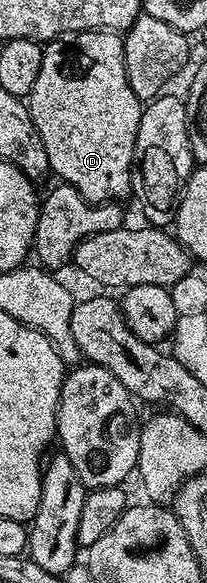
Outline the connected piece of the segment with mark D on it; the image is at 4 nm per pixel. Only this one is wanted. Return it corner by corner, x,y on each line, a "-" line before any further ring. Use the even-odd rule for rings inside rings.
76,31
69,35
60,35
57,39
51,39
43,46
42,64
40,74
36,77
36,85
28,96
28,106
30,116
40,133
40,141
44,141
44,153
48,153
48,165
53,174
58,174
57,178
64,183
71,183
75,189
89,201
89,203
113,203
122,201
122,198
131,194
130,189
130,166
134,156
134,146
136,145
136,133
140,129
140,117
144,106
143,100
132,93
128,85
128,77
124,69
124,45
123,36
117,31

